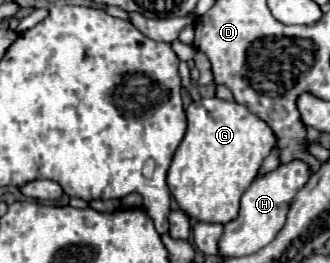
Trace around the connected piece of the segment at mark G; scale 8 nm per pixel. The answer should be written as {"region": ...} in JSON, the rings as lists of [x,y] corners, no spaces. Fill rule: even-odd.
{"region":[[[199,99],[185,109],[185,115],[187,133],[167,171],[169,193],[187,217],[225,225],[237,217],[239,199],[257,177],[263,159],[271,153],[275,135],[265,121],[235,101]]]}

